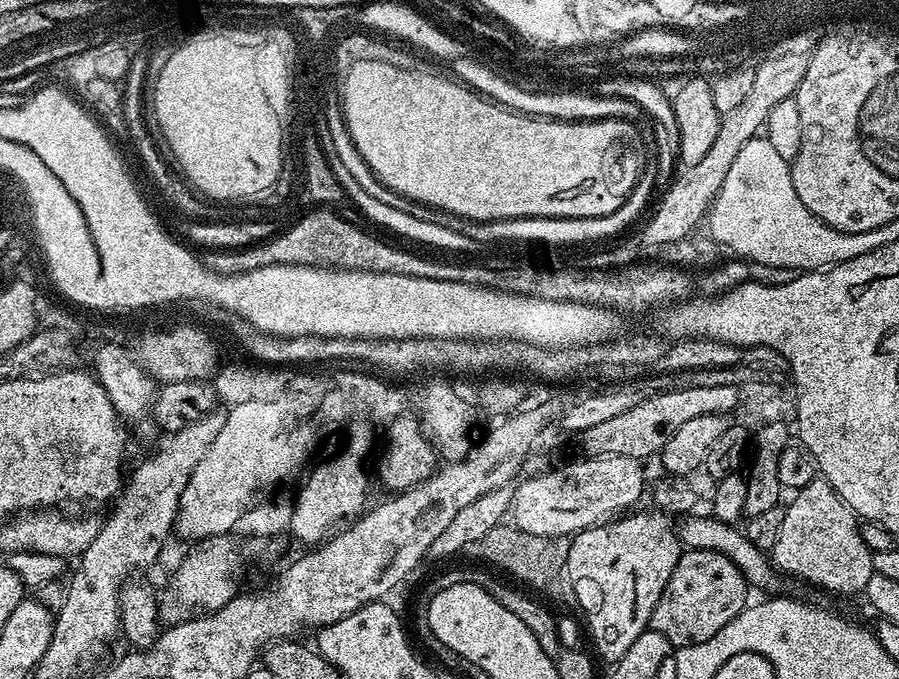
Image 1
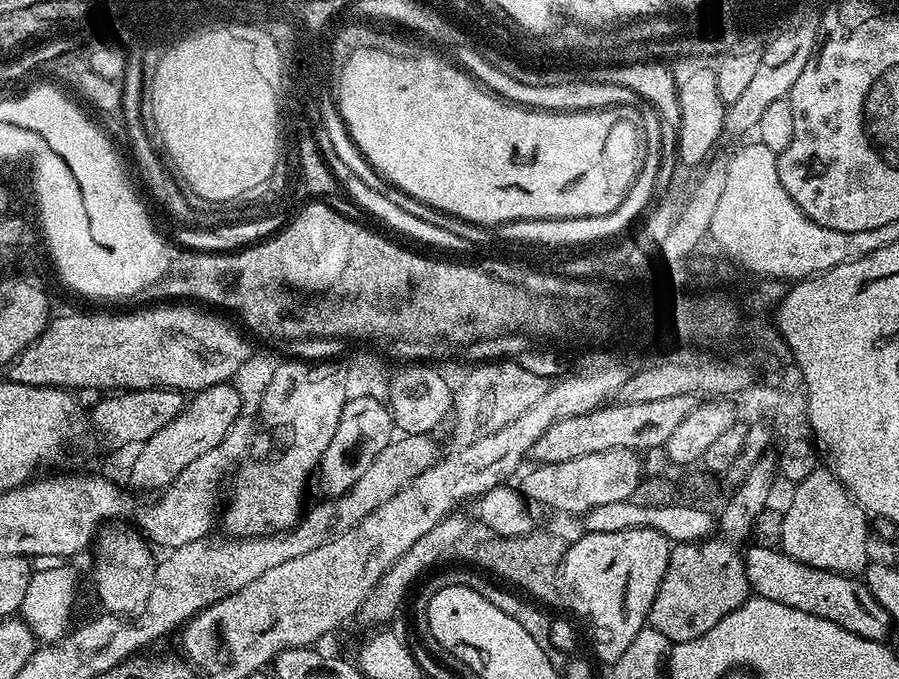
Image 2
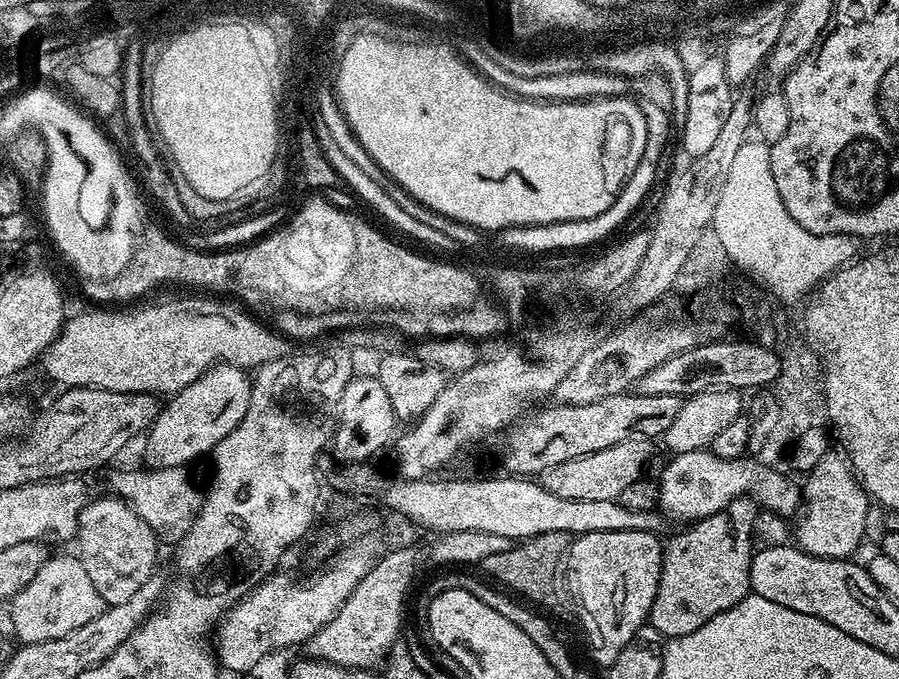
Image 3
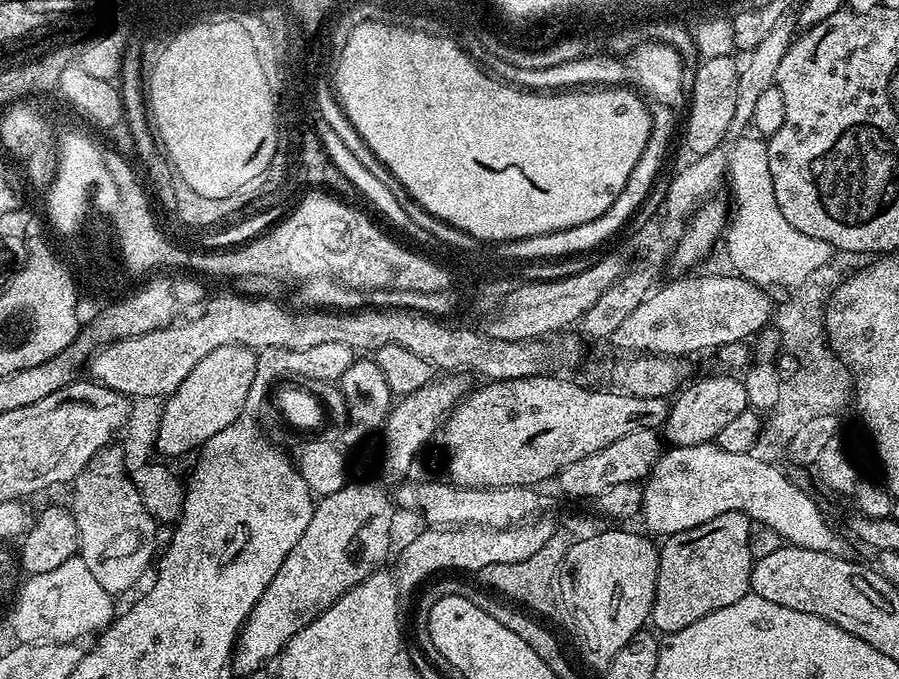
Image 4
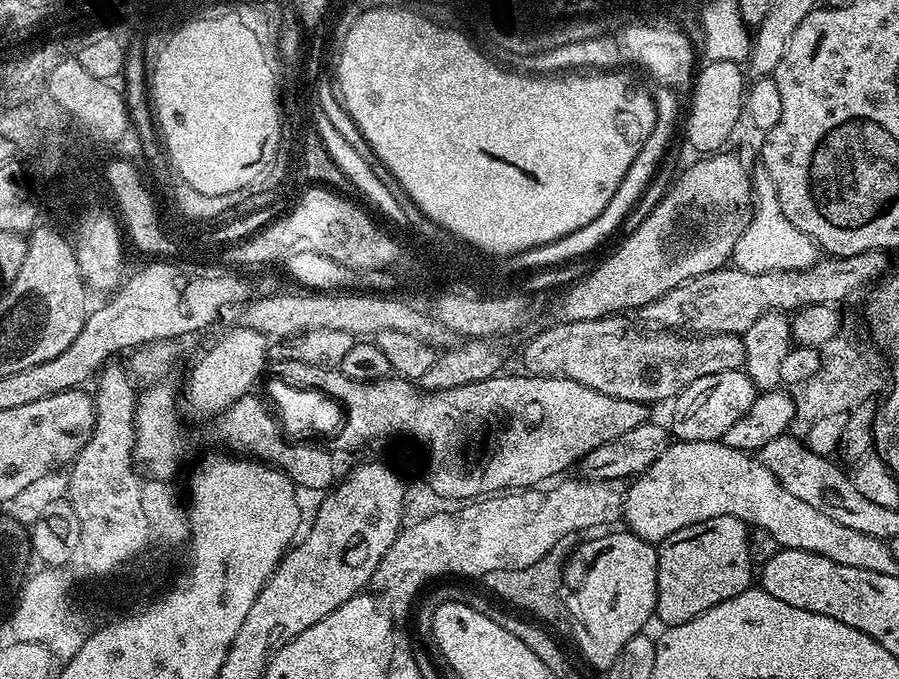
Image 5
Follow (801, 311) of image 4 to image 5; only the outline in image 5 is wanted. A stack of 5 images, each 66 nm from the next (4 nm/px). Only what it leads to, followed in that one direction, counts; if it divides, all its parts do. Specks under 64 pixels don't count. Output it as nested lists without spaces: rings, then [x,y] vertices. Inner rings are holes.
[[[846,334],[827,339],[819,345],[820,364],[816,373],[797,385],[793,400],[796,408],[796,420],[810,425],[827,415],[847,415],[861,405],[869,403],[872,396],[882,386],[882,376],[876,354],[868,350],[858,339]]]

